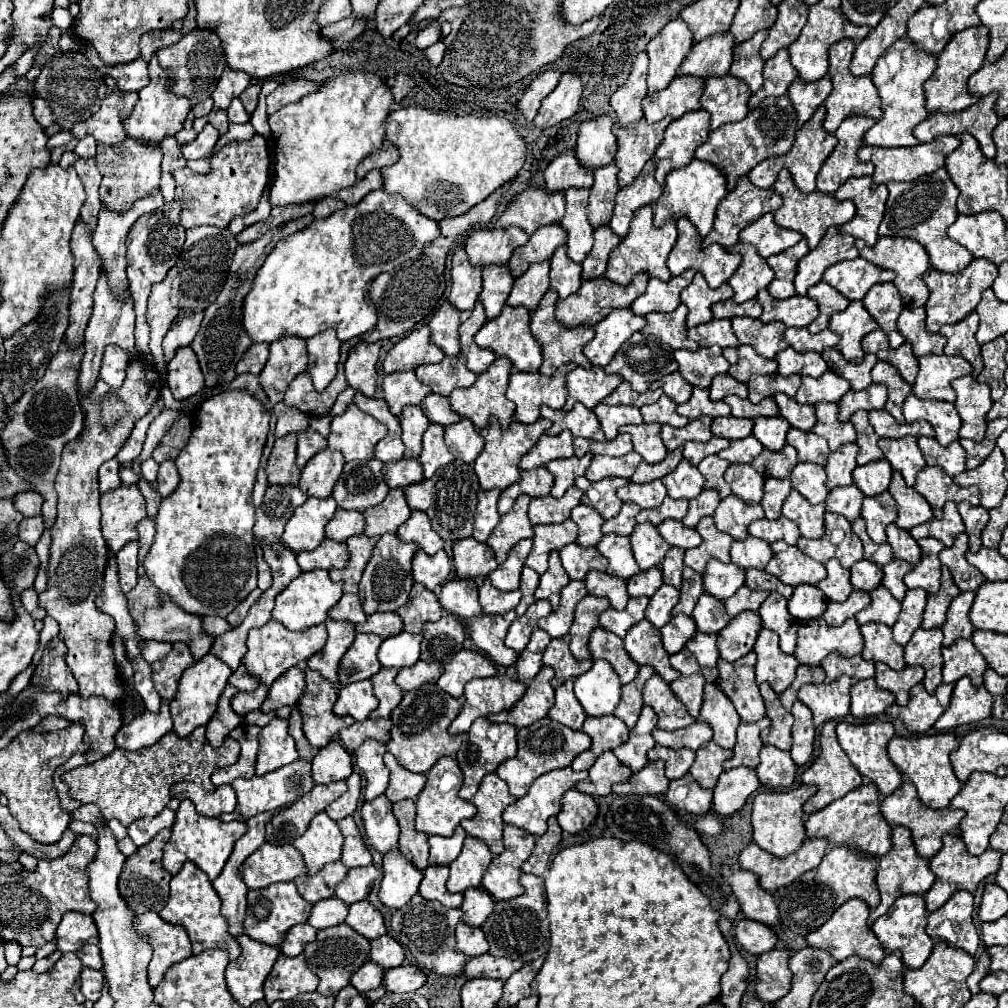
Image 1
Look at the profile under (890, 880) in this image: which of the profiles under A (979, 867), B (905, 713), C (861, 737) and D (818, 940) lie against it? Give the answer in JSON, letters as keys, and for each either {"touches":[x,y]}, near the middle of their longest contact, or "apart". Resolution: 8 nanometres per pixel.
{"A":{"touches":[933,874]},"B":"apart","C":"apart","D":{"touches":[867,918]}}

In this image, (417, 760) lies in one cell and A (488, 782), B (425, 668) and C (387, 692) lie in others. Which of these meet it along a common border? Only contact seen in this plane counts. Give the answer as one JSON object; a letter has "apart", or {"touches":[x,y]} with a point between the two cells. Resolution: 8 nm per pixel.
{"A":"apart","B":{"touches":[420,686]},"C":{"touches":[397,705]}}

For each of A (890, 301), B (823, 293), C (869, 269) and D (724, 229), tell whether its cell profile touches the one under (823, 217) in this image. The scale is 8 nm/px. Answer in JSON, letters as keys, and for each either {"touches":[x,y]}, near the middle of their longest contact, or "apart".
{"A":"apart","B":"apart","C":"apart","D":{"touches":[779,196]}}

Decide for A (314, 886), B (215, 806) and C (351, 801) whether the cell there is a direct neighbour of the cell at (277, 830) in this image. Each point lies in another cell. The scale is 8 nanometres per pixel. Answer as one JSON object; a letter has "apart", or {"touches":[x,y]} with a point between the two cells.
{"A":"apart","B":"apart","C":{"touches":[338,796]}}

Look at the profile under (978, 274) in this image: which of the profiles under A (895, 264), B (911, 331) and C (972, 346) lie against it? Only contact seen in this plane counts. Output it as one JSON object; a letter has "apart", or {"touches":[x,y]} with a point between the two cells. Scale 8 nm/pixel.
{"A":{"touches":[926,285]},"B":{"touches":[925,323]},"C":{"touches":[957,321]}}

